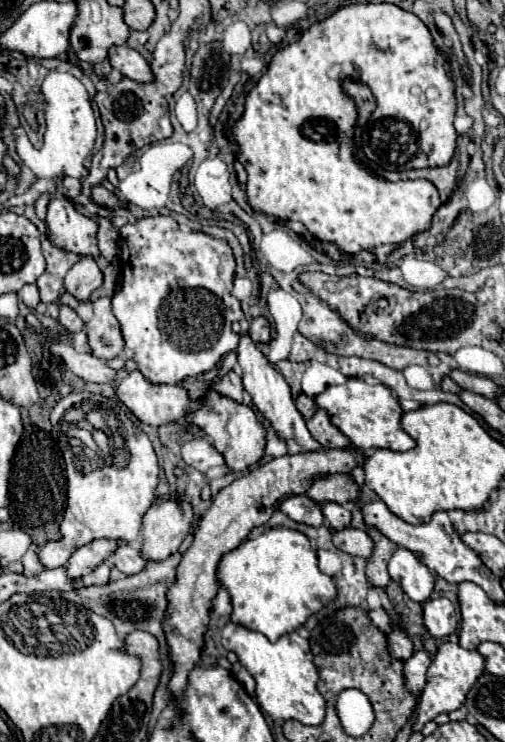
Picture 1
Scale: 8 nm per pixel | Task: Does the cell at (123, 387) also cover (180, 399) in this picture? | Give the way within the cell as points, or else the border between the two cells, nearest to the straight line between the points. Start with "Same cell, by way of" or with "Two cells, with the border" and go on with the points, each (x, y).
Same cell, by way of (150, 403)

